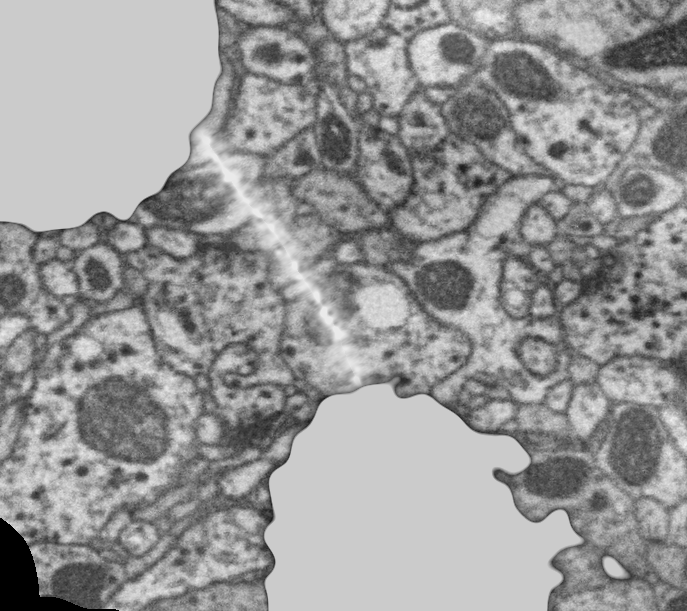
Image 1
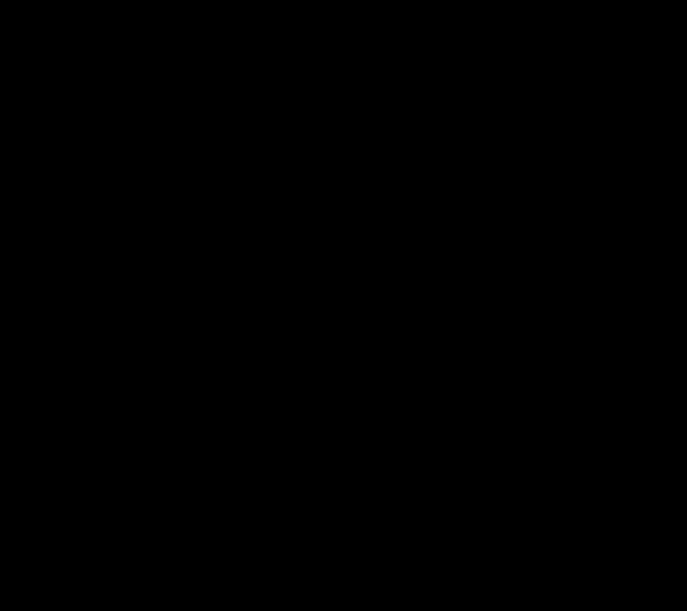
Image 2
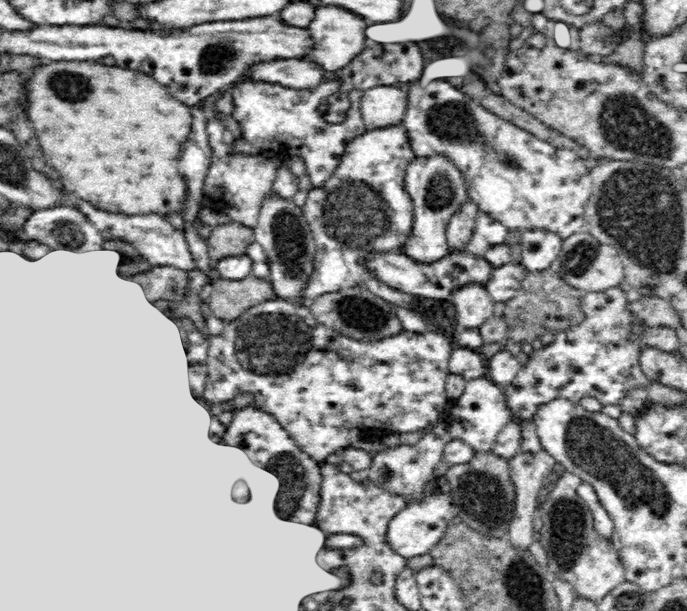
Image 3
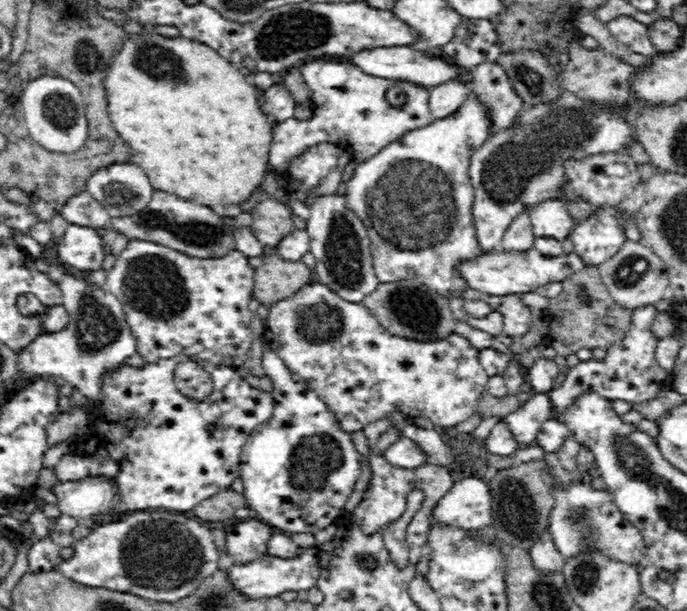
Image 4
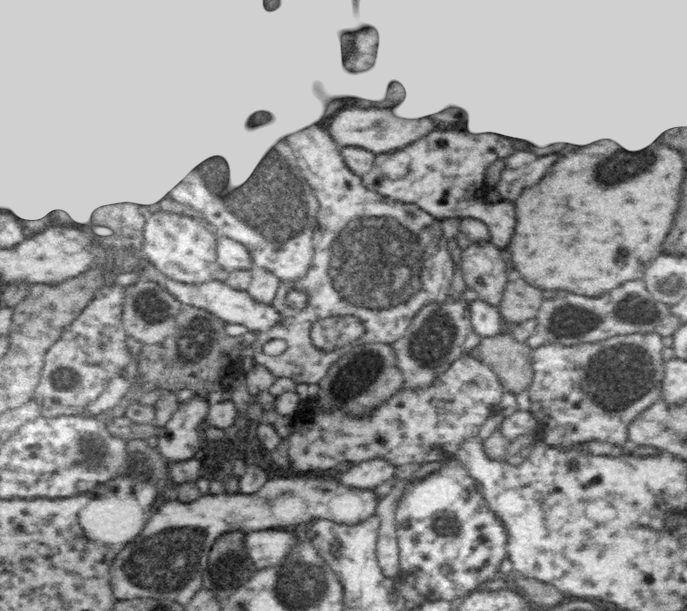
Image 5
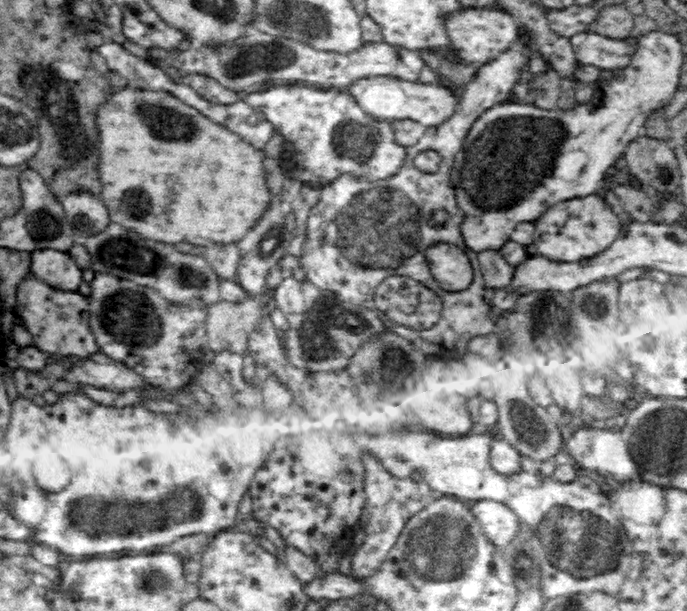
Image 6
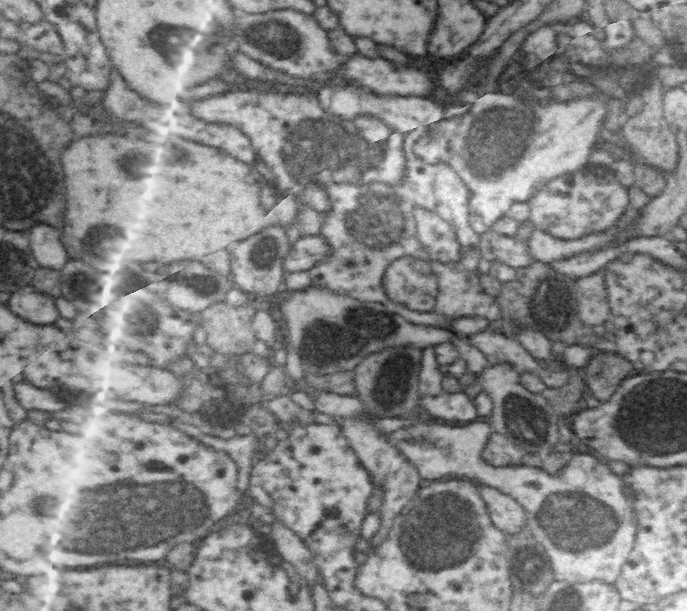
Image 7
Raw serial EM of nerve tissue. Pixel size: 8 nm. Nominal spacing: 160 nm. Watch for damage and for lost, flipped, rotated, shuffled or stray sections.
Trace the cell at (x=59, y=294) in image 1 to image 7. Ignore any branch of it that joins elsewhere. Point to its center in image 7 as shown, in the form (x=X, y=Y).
(x=30, y=304)

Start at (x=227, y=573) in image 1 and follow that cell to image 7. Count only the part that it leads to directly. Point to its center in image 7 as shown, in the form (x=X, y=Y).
(x=119, y=609)

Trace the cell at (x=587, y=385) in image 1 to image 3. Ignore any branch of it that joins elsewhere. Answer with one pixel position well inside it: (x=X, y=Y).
(x=528, y=471)

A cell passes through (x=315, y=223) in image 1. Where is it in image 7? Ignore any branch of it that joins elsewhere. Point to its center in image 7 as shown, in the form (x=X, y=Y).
(x=229, y=329)

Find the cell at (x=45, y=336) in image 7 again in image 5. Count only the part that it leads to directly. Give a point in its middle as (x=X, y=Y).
(x=684, y=381)

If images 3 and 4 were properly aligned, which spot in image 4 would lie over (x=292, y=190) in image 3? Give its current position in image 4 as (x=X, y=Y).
(x=351, y=175)

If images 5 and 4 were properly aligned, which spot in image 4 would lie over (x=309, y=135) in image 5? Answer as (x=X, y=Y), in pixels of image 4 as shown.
(x=494, y=87)

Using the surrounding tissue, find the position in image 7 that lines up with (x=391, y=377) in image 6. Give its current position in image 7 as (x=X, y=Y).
(x=398, y=363)

